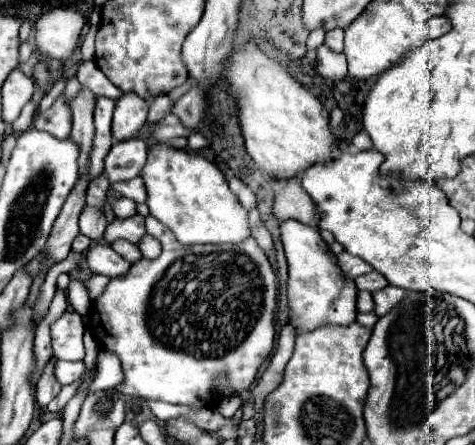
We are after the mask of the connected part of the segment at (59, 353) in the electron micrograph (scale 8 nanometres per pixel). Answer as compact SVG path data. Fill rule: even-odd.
M65 311L55 323L51 323L51 347L55 359L81 361L83 349L83 319L75 311Z

